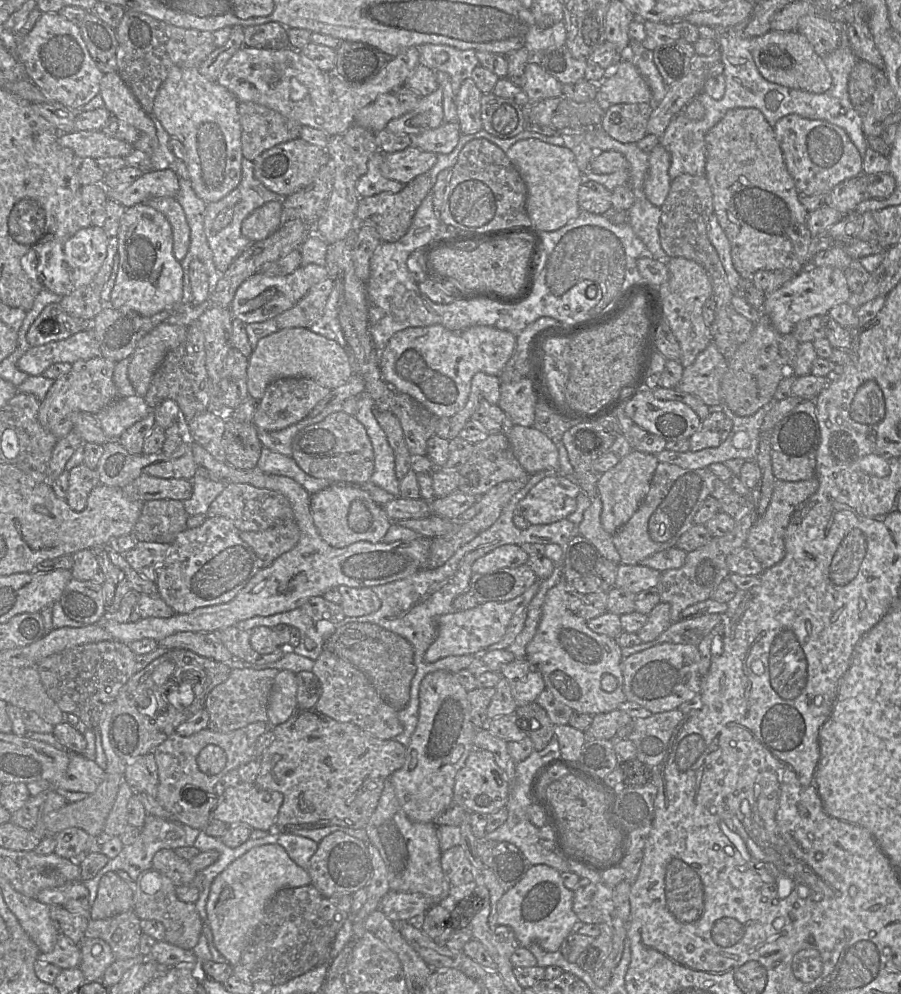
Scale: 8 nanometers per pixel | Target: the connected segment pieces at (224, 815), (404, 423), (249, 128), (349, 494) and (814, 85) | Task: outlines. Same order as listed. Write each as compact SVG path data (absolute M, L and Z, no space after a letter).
M240 782L228 787L217 799L212 819L228 826L246 824L251 829L270 832L283 802L283 795L276 791L266 791L255 784Z
M395 392L393 414L398 418L411 456L426 456L427 441L435 435L438 418L404 393Z
M239 102L243 158L253 160L265 150L300 137L301 125L254 102Z
M331 484L310 497L314 525L322 539L334 548L344 548L360 541L381 542L392 523L382 506L357 485Z
M774 31L751 38L751 55L761 76L769 82L815 94L826 92L832 83L823 58L798 31Z

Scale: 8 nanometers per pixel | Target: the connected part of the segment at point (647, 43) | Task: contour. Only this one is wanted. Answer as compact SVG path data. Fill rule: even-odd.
M643 21L643 24L646 37L641 45L648 51L677 40L685 40L693 45L700 37L698 27L686 21L672 23Z

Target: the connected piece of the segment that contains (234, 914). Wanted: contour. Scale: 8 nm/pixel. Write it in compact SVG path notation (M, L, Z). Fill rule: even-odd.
M278 844L253 847L226 867L212 882L206 905L214 945L226 962L232 967L238 964L263 920L269 902L278 891L307 886L311 882L308 870L298 866Z

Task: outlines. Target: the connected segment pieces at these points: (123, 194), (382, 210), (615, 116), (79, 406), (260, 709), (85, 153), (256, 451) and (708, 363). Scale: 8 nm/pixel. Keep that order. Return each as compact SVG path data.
M149 169L121 188L106 188L106 194L127 208L154 197L176 198L179 188L179 177L173 169Z
M426 173L405 184L400 192L382 192L369 197L360 197L357 207L357 226L358 224L371 226L382 242L398 241L407 233L416 210L425 197L431 193L433 185L429 173Z
M649 103L605 105L600 126L622 143L637 143L647 135L647 123L652 111Z
M100 355L74 362L68 373L54 380L46 397L41 402L38 414L41 425L59 440L73 430L74 414L84 412L97 415L118 399L119 395L113 380L115 365L115 361Z
M235 668L227 680L214 687L205 698L204 708L209 713L208 729L227 733L255 722L268 722L267 705L274 679L279 670L274 668Z
M71 131L58 134L58 143L70 148L76 156L91 157L125 157L134 148L124 140L110 137L98 131Z
M227 419L223 434L226 463L240 470L256 468L263 449L257 432L252 422Z
M711 341L694 362L684 368L675 388L699 397L708 406L718 405L722 403L721 381L727 367L726 358Z

